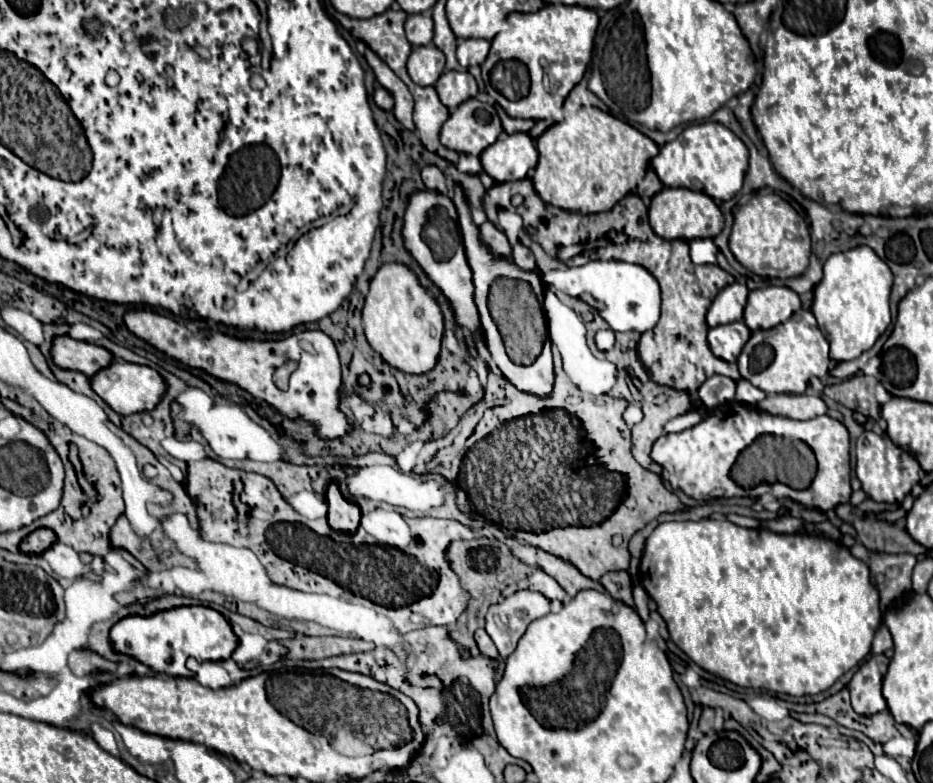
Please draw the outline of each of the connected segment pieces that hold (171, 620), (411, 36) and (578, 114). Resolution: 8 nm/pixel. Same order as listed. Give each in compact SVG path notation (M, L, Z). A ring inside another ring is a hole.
M178 606L152 616L126 616L118 620L110 628L110 644L114 652L132 656L158 674L194 678L194 672L186 668L188 658L196 658L198 662L228 660L238 638L220 612L208 606Z
M428 12L410 14L406 18L406 38L412 46L426 46L432 42L434 22Z
M587 71L568 95L582 98L582 104L567 97L562 122L554 124L548 119L537 120L529 132L538 148L538 164L532 176L534 190L544 202L578 214L596 214L614 208L618 200L634 192L644 178L650 160L658 154L656 142L626 122L606 114L608 107L589 89L586 90L590 75ZM589 106L596 108L587 108Z

